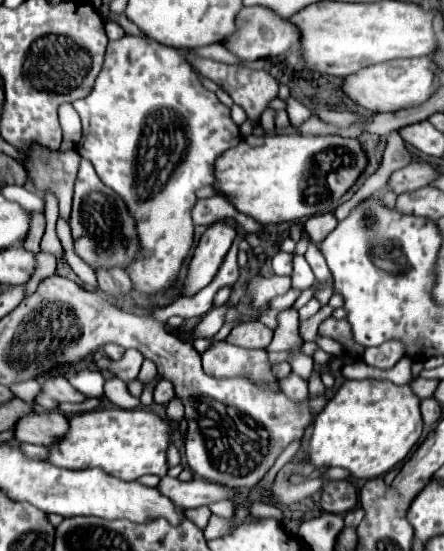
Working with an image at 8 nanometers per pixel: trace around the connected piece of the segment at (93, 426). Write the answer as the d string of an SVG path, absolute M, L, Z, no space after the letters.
M106 408L106 410L92 410L74 414L68 418L68 432L58 440L58 444L48 446L46 462L82 470L82 468L102 468L110 472L110 476L118 476L120 480L132 482L144 474L166 476L166 450L170 438L170 426L144 408L138 410L122 410L122 408Z

